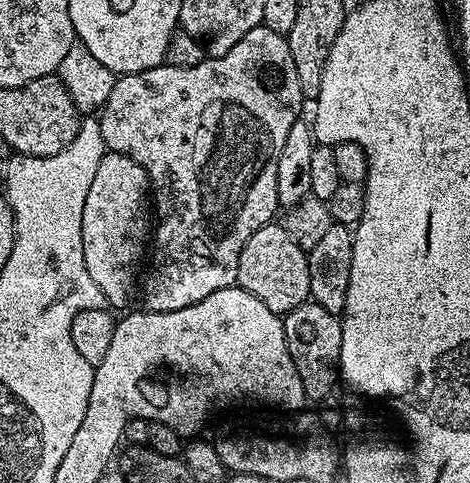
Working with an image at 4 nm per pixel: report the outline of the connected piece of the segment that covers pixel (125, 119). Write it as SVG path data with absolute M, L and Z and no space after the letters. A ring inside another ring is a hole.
M261 26L248 30L232 50L223 56L215 56L201 60L196 66L181 68L168 63L161 63L156 68L143 72L128 72L117 77L112 94L100 111L102 121L102 137L107 149L119 156L132 158L148 174L152 189L152 200L156 205L156 227L152 232L152 251L148 256L150 269L146 272L146 285L141 285L140 296L145 311L171 312L184 310L184 306L192 306L208 294L216 294L216 290L233 288L238 283L238 267L240 266L240 250L244 250L244 242L275 219L274 212L279 211L278 195L276 194L276 162L280 162L280 150L284 150L284 142L288 138L288 130L303 115L304 97L300 90L300 78L296 78L296 62L292 62L292 50L285 36L276 34L276 30L268 30Z

